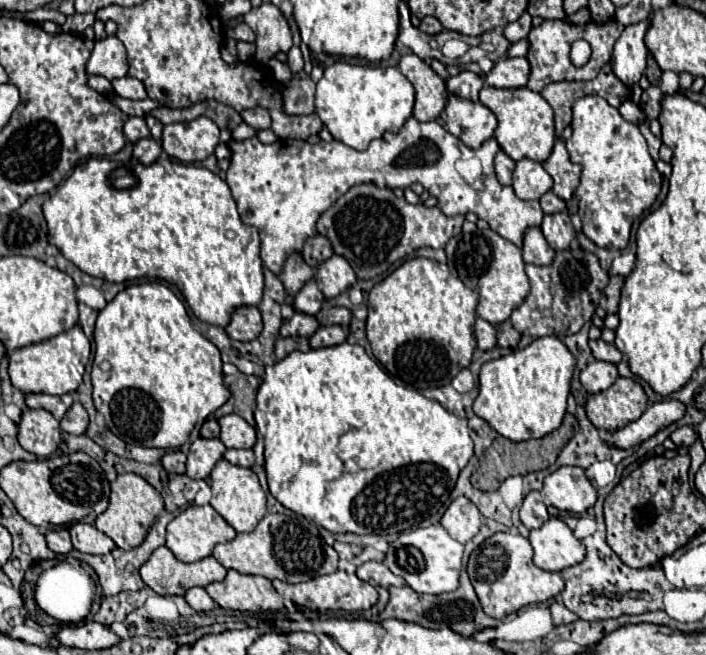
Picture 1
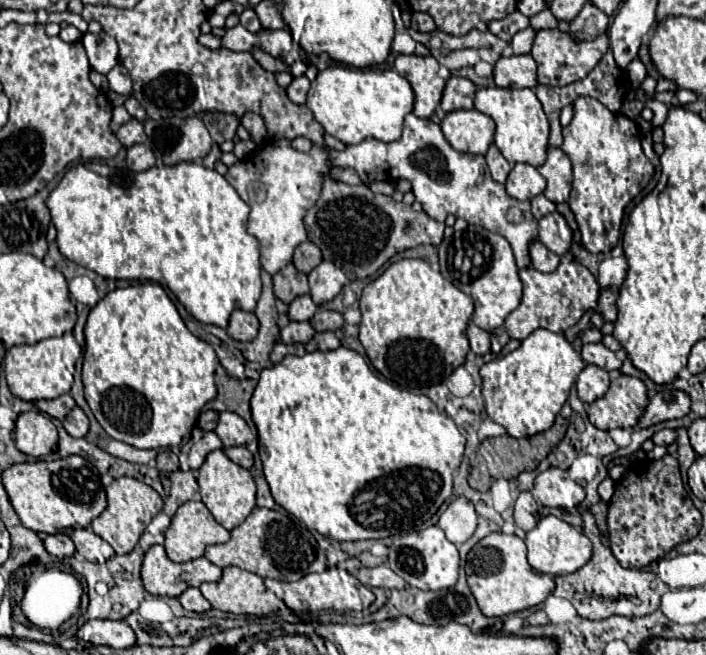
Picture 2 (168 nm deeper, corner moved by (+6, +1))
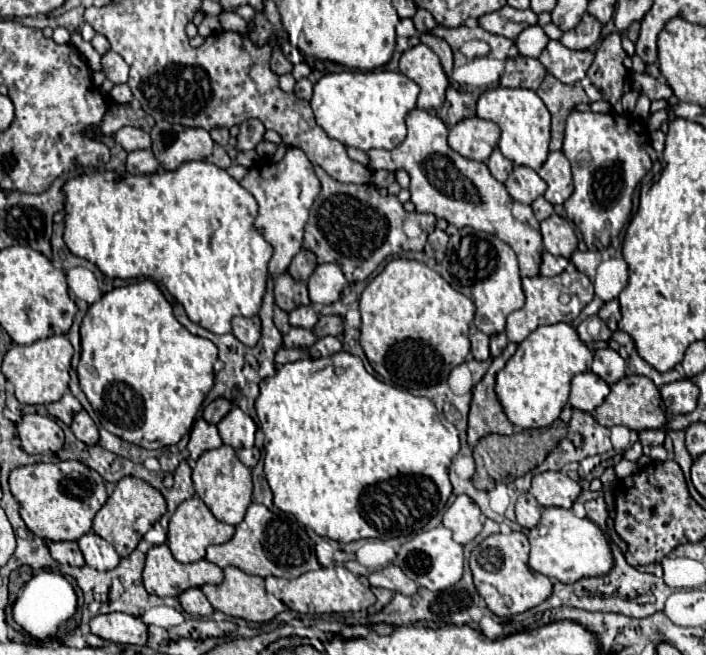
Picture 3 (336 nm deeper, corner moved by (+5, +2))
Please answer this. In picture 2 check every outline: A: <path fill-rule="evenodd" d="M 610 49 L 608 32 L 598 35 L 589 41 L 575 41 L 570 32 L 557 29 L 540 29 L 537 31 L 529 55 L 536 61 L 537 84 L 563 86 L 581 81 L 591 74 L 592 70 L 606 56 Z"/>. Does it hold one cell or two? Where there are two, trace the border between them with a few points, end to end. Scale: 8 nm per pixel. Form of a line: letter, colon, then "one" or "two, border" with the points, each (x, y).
A: one

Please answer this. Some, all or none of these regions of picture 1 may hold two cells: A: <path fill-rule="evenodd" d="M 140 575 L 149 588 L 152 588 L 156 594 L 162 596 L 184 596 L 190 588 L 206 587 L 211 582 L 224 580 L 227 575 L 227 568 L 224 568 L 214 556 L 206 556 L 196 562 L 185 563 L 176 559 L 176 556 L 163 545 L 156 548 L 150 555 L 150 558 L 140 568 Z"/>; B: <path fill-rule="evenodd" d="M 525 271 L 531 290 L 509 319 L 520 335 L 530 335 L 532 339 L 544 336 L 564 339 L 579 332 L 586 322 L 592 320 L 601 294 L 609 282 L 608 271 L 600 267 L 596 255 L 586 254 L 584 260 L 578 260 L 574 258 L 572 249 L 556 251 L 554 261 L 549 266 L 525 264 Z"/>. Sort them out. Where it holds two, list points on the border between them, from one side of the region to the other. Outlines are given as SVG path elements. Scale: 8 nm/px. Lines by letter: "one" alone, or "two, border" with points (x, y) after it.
A: one
B: one

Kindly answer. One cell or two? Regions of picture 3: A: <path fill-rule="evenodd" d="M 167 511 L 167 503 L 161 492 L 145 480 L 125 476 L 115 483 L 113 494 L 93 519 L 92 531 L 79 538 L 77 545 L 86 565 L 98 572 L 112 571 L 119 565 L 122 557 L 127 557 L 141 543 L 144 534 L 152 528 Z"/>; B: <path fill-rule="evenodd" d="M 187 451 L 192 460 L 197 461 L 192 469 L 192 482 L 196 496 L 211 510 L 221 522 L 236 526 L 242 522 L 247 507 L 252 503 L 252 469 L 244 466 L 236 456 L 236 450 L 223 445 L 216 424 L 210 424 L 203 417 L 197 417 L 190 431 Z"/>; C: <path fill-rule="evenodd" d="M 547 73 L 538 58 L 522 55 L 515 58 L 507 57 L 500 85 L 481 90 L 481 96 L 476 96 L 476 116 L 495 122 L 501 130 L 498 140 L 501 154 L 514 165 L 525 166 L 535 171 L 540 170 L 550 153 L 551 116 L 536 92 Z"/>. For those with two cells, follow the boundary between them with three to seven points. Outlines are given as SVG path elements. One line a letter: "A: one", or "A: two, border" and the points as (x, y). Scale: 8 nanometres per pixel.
A: two, border (91, 531), (106, 539), (122, 556)
B: two, border (222, 445), (207, 449), (195, 460)
C: two, border (499, 85), (523, 87), (535, 91)

